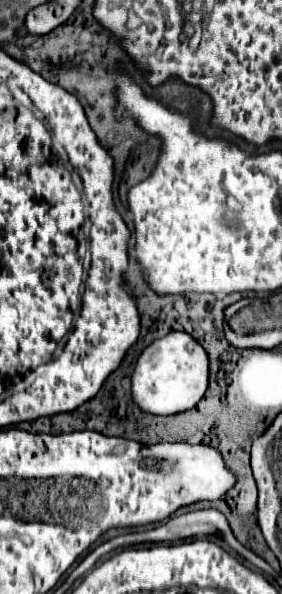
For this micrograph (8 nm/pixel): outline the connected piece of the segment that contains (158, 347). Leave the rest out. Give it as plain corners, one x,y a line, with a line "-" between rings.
168,333
154,341
140,355
132,375
132,399
134,403
152,415
174,415
196,407
208,389
208,353
188,333

